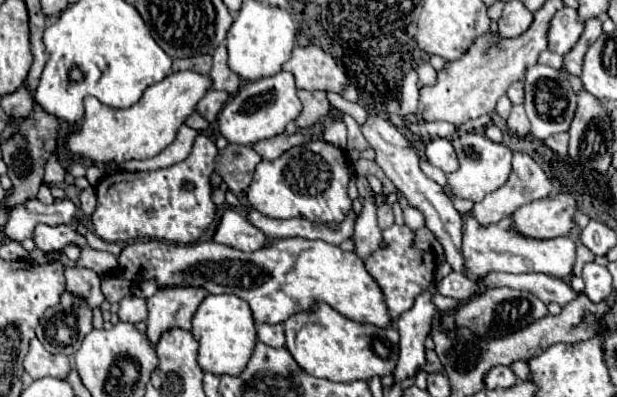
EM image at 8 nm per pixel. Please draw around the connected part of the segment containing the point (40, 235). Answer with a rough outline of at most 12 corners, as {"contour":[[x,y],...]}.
{"contour":[[39,224],[33,236],[43,252],[63,250],[67,244],[79,248],[87,240],[71,226]]}

